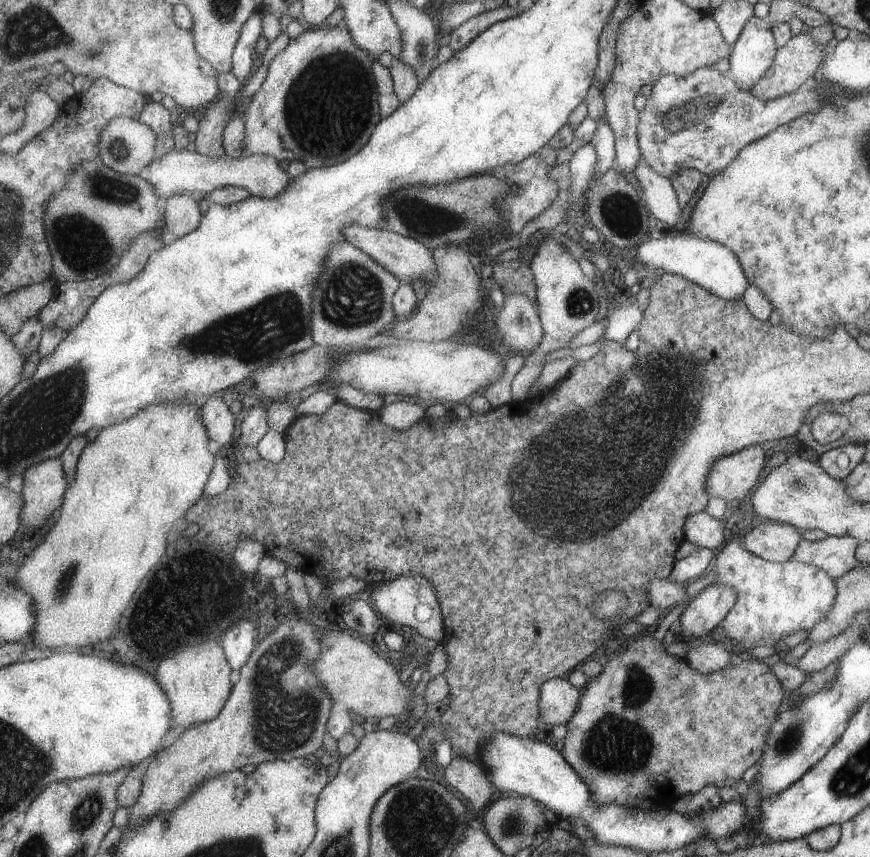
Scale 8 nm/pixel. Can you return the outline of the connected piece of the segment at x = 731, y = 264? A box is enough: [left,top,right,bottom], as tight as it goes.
[635,232,749,302]

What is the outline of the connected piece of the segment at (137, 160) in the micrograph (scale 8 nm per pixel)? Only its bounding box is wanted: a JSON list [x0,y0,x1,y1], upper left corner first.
[99,116,157,176]

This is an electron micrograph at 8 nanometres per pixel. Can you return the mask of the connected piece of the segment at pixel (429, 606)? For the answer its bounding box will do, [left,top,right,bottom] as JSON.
[371,576,447,644]

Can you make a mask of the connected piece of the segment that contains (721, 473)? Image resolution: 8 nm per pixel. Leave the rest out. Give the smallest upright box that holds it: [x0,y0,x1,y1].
[707,446,763,504]

